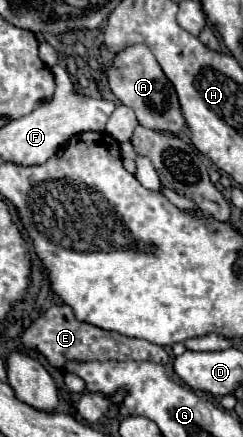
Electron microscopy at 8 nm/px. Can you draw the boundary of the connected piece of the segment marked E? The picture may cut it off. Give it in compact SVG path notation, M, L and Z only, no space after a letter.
M53 304L47 308L21 336L23 346L37 350L47 358L47 362L63 370L67 362L105 362L105 360L149 360L149 362L159 362L167 364L169 354L163 346L157 346L147 340L107 332L103 328L97 328L89 322L81 322L75 318L75 312L69 304Z

